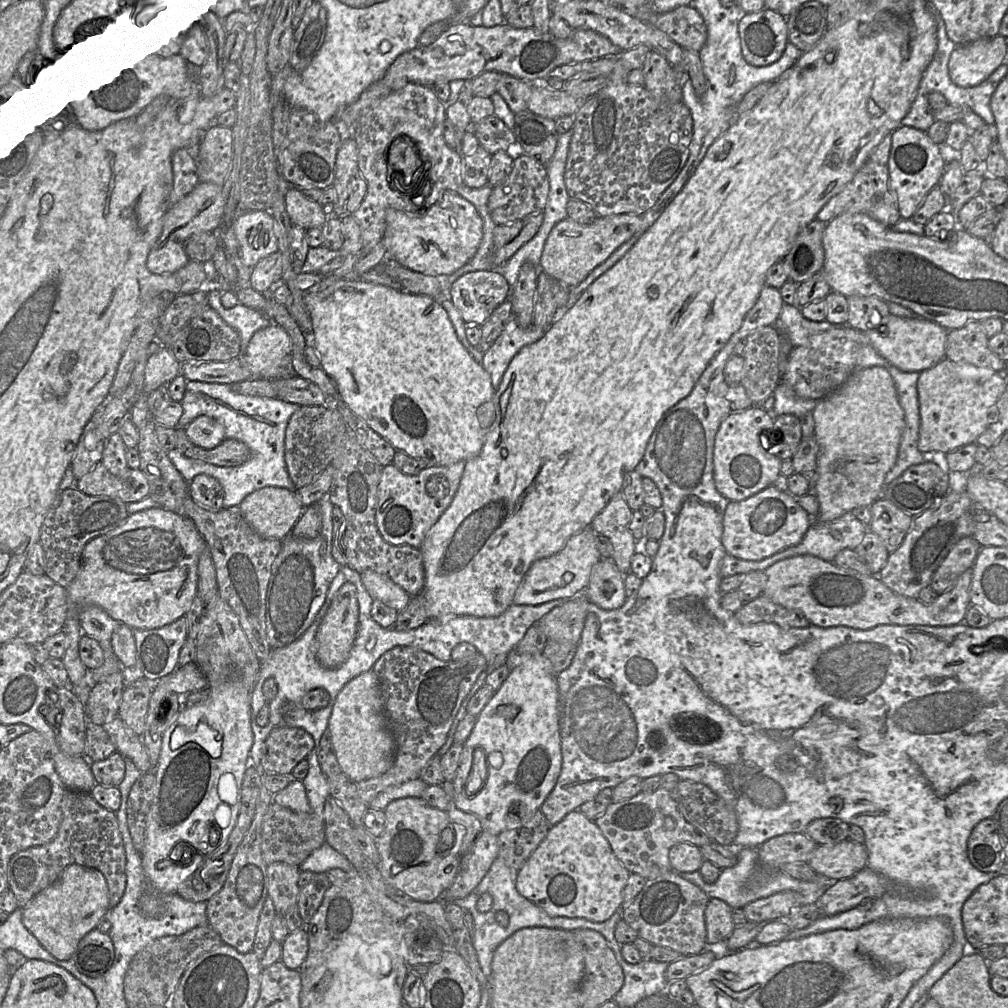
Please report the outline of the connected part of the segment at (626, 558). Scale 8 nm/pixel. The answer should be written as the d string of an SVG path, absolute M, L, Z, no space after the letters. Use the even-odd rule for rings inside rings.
M621 491L610 499L590 525L597 534L610 539L613 545L612 560L623 574L630 572L631 559L636 552L636 539L629 527L632 515L633 510Z

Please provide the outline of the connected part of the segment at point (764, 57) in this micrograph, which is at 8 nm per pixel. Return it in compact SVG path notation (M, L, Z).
M769 8L746 13L738 23L738 31L743 57L756 67L776 62L788 43L785 17Z

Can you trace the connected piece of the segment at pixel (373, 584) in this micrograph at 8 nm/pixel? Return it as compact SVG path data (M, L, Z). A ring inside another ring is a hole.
M366 570L360 577L373 599L381 600L398 612L405 610L411 601L412 596L385 575Z

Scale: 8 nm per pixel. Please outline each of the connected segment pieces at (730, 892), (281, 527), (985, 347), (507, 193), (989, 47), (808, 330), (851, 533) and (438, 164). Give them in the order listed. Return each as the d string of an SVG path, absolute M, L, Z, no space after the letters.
M744 848L738 853L738 862L730 868L721 870L719 878L714 883L707 883L703 880L700 871L678 873L685 880L695 884L703 890L707 896L717 898L726 902L732 909L744 908L748 903L771 896L781 891L795 891L805 898L805 904L816 903L818 898L831 887L836 880L827 878L816 873L813 881L797 880L781 870L770 871L763 868L758 859L757 849Z
M273 486L252 492L239 507L245 521L257 534L278 540L291 533L305 509L294 491Z
M969 322L959 329L949 330L945 357L953 362L990 368L1000 373L1006 370L1006 362L989 348L989 338L981 322Z
M522 154L514 160L509 176L501 184L492 187L488 199L488 209L496 225L512 223L535 211L543 211L550 190L546 165L537 158Z
M1001 35L958 44L949 58L949 76L960 87L979 85L1006 62L1006 54L1007 38Z
M784 302L774 326L780 331L781 337L787 338L795 347L803 345L810 336L827 331L838 325L832 324L827 320L809 320L803 316L800 307Z
M847 512L830 522L814 520L801 542L761 561L774 558L774 562L777 562L793 556L811 554L833 562L842 549L855 549L862 542L868 529L869 527L863 525L853 512Z
M410 82L381 99L376 105L372 105L356 121L352 128L352 137L357 144L358 168L366 182L367 190L360 206L352 215L360 226L363 247L375 245L382 240L386 230L386 211L389 208L402 211L407 202L394 192L395 178L391 176L389 181L387 179L388 150L398 136L406 135L412 139L423 161L423 170L426 171L421 177L423 180L419 189L413 189L416 185L411 183L410 190L409 187L399 185L397 181L398 186L407 188L409 201L413 205L415 205L412 201L413 196L420 190L422 193L426 192L425 201L415 213L430 208L447 190L457 192L463 184L463 156L445 142L443 137L445 120L446 104L438 99L431 87Z

